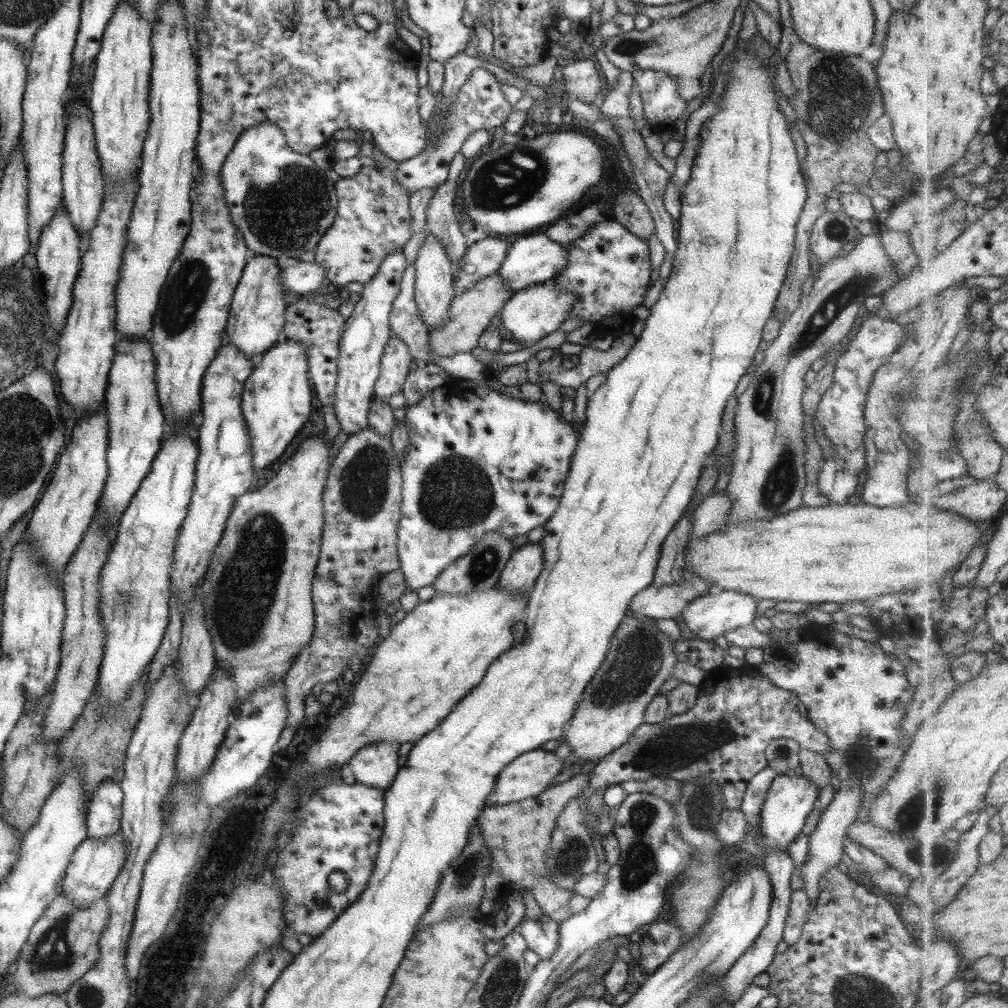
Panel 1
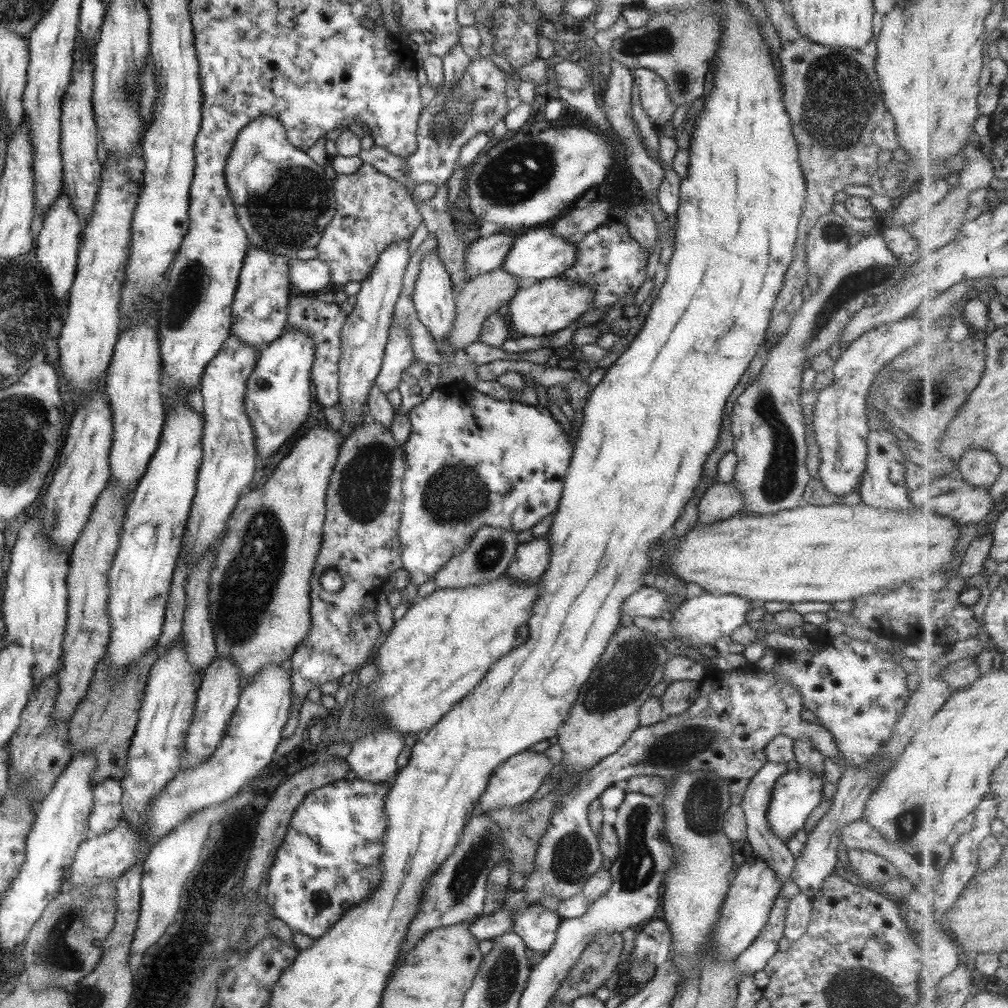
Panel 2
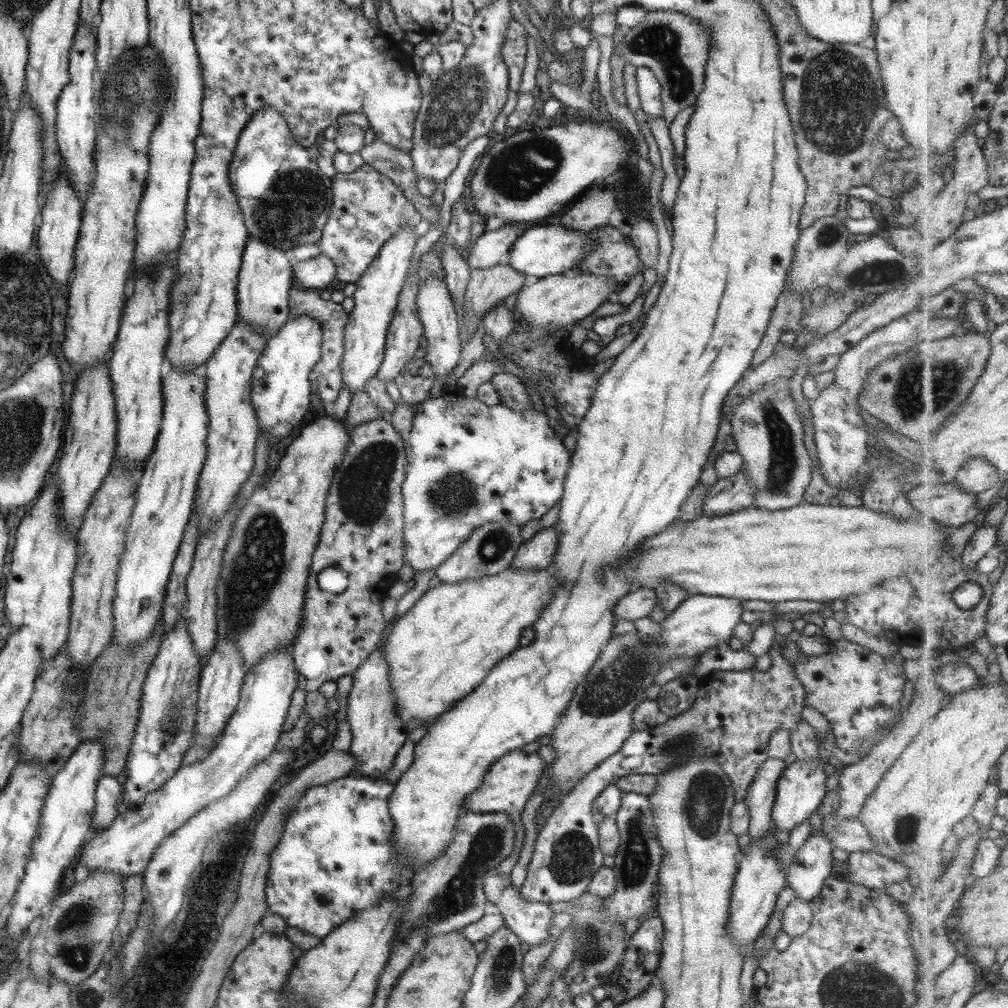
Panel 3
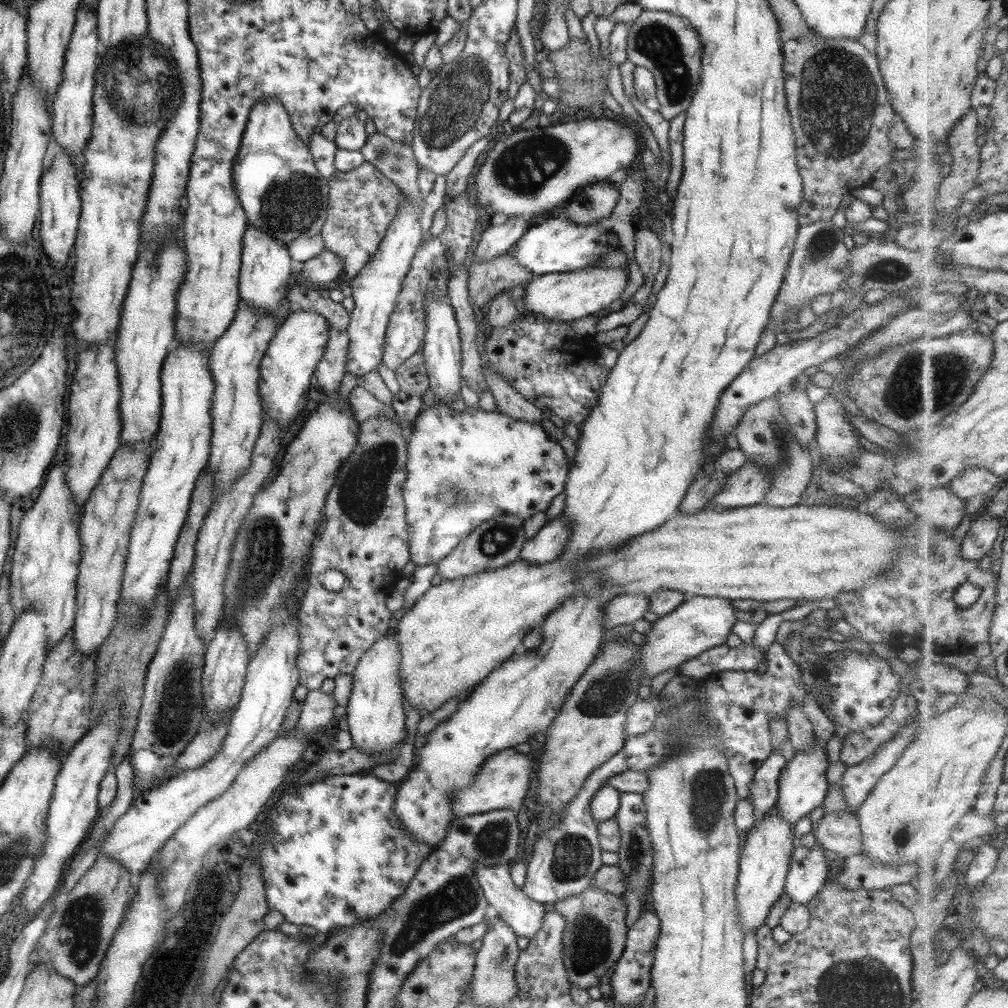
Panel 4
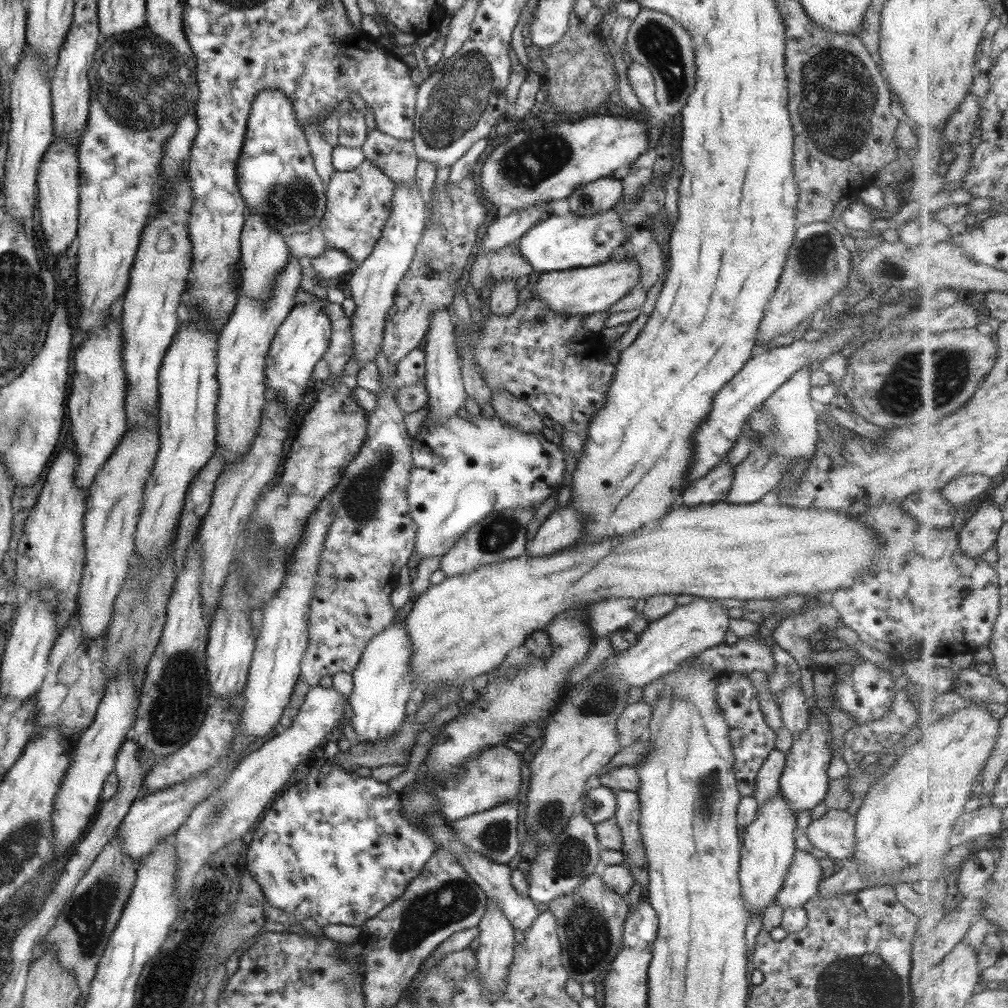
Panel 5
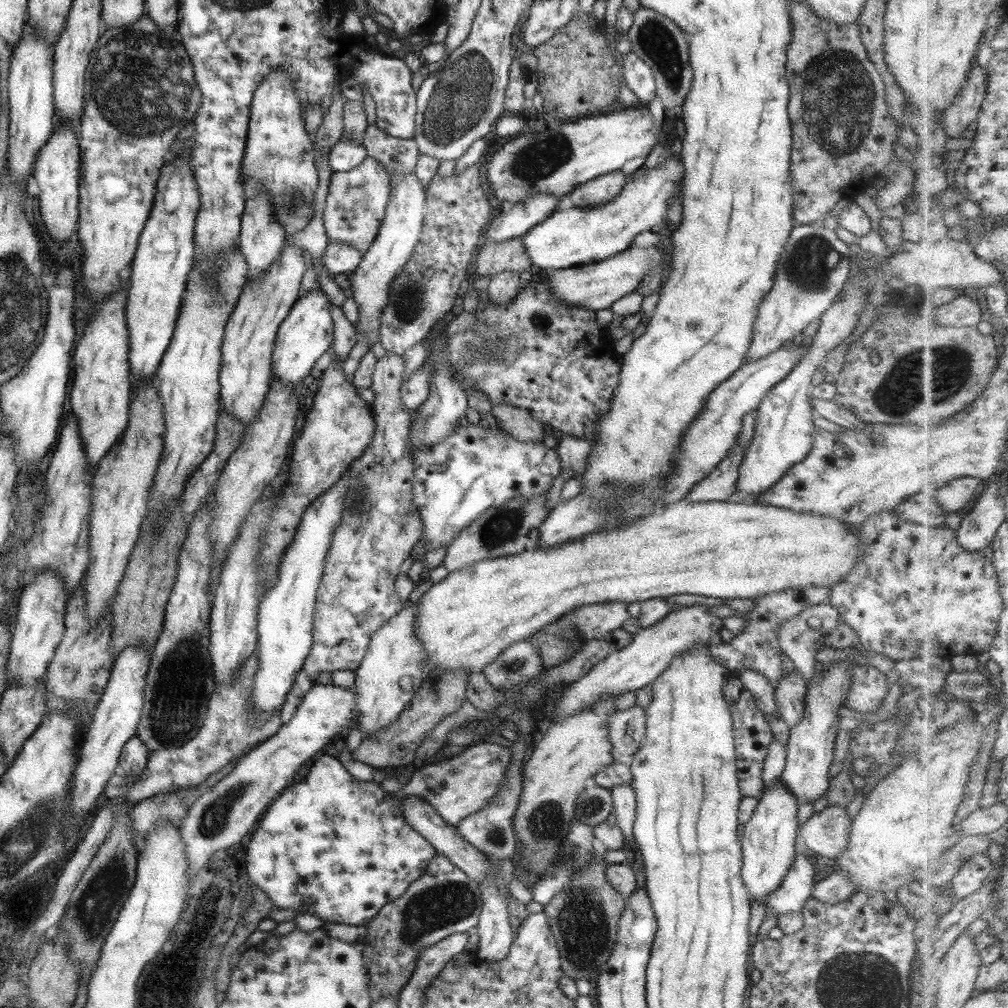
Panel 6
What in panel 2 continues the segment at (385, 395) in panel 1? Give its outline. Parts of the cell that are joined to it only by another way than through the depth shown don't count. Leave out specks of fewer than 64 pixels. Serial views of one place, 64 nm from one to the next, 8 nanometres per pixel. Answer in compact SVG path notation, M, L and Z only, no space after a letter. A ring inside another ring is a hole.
M391 326L384 346L383 361L374 380L381 392L387 394L396 388L401 372L414 362L413 352L413 346L407 338L407 328Z

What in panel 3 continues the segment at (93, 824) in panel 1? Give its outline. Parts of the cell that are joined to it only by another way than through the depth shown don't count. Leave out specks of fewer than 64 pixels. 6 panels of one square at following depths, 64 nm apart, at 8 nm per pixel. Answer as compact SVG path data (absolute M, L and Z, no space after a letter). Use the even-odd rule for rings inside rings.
M103 776L97 781L95 789L95 811L91 819L91 828L107 829L110 822L117 816L115 805L116 785L115 778Z

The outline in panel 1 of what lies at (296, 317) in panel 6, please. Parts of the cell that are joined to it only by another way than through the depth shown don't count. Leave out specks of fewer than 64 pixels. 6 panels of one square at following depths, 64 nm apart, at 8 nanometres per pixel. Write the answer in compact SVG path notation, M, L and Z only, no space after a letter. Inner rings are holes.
M295 340L274 343L254 361L241 391L241 414L250 436L253 469L275 462L311 412L311 388L307 381L305 346Z

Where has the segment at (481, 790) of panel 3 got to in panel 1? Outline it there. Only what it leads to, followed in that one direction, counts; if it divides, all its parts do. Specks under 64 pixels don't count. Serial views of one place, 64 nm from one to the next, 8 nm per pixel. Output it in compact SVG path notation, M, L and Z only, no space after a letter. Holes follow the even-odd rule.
M544 749L529 750L523 754L519 754L517 758L513 758L503 768L493 784L491 794L485 798L485 806L487 805L504 805L505 803L520 801L538 795L544 791L549 782L560 773L562 759L557 757L553 751L545 751Z

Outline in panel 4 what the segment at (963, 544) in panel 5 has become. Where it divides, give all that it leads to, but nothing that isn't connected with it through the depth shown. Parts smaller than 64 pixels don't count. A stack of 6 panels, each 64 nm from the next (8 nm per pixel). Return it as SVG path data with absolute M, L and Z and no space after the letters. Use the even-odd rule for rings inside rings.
M984 509L977 520L972 520L969 531L965 534L962 544L962 556L965 559L980 561L987 559L989 550L995 546L999 532L1000 519L991 516Z

